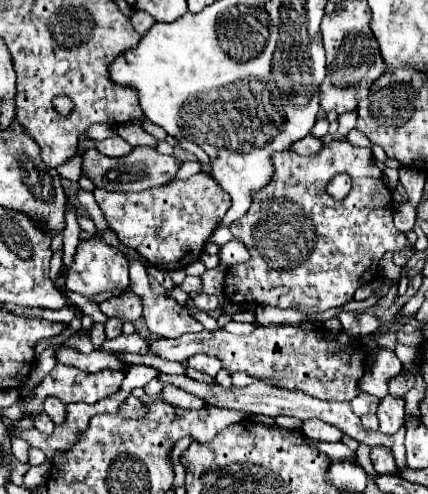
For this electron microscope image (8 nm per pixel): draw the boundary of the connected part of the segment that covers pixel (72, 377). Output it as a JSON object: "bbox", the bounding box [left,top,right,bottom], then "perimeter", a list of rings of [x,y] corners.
{"bbox":[26,364,124,416],"perimeter":[[[56,364],[54,370],[34,388],[34,396],[26,400],[26,416],[28,414],[40,414],[44,410],[44,398],[46,396],[56,396],[62,400],[62,404],[70,404],[70,402],[88,402],[94,404],[98,400],[102,400],[108,394],[114,394],[120,388],[120,382],[124,380],[124,372],[114,372],[114,370],[102,370],[96,374],[90,372],[82,372],[74,366],[64,366],[64,364]]]}

